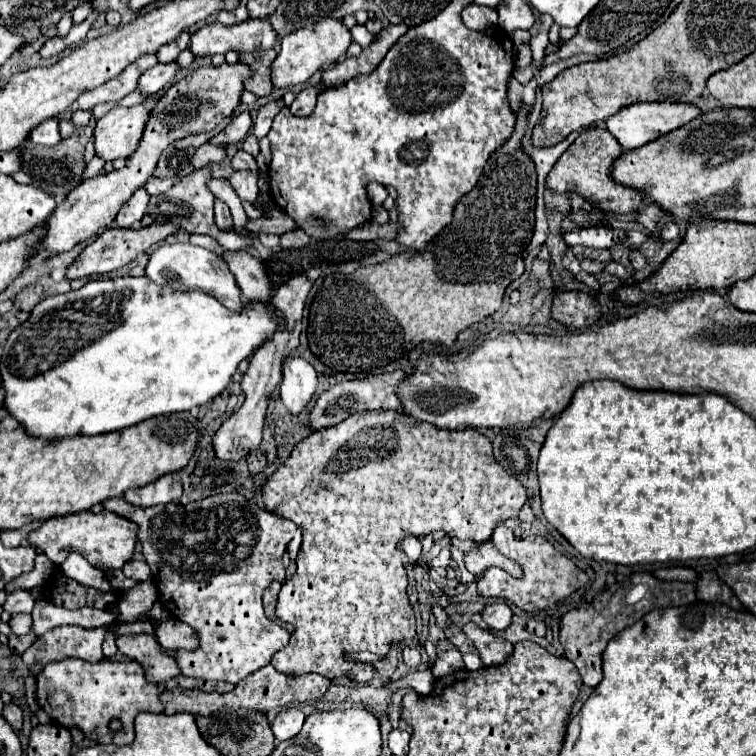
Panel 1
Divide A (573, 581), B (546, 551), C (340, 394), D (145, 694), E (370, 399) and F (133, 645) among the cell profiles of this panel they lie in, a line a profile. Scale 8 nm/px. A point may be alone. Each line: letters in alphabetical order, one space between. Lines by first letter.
A B
C E
D
F

